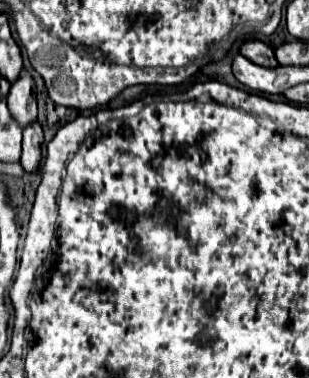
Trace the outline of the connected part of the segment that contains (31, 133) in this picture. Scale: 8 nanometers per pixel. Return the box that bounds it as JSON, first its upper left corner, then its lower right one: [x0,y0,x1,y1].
[21,121,43,171]

